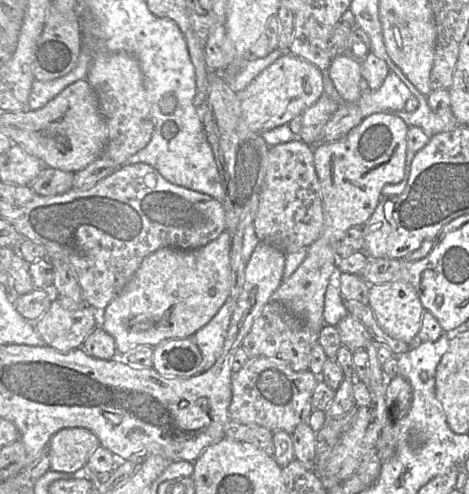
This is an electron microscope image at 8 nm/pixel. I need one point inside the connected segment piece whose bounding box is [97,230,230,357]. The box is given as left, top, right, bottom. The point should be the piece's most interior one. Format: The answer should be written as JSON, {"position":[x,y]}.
{"position":[174,293]}

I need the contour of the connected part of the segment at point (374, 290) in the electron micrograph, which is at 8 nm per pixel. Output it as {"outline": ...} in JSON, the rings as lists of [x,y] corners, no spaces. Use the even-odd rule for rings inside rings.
{"outline":[[[397,280],[370,285],[368,306],[388,335],[406,343],[417,342],[425,309],[411,283]]]}

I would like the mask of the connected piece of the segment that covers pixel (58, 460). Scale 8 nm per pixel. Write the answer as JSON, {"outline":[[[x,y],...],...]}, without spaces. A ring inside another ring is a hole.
{"outline":[[[81,427],[63,428],[50,439],[50,469],[56,472],[75,474],[85,471],[92,453],[99,447],[98,438]]]}

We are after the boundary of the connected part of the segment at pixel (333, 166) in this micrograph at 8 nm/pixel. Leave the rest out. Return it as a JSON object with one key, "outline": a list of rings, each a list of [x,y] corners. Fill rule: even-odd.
{"outline":[[[374,113],[363,118],[344,138],[312,146],[321,191],[323,228],[320,236],[308,247],[305,259],[295,272],[281,283],[272,299],[282,303],[315,333],[320,332],[326,325],[323,316],[325,293],[331,275],[338,269],[338,243],[351,227],[362,227],[368,221],[382,197],[381,191],[385,185],[397,184],[404,178],[408,129],[409,126],[392,113]]]}

